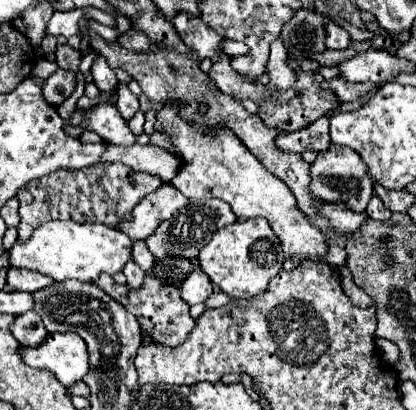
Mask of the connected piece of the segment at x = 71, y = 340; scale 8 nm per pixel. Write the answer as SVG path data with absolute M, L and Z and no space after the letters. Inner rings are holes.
M66 332L66 334L48 334L46 342L40 344L38 348L20 348L22 358L26 360L28 366L32 368L48 368L56 374L56 378L66 386L72 388L74 384L82 382L84 376L90 372L90 362L88 362L88 350L86 342L76 334L76 332Z

